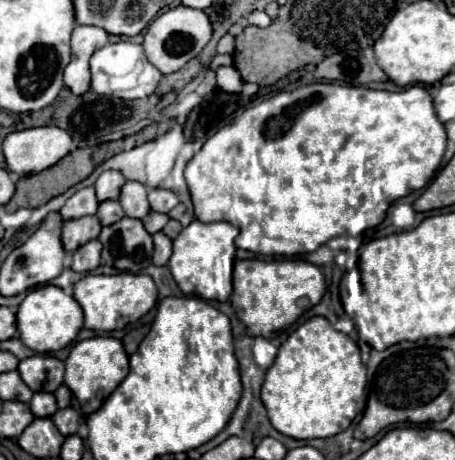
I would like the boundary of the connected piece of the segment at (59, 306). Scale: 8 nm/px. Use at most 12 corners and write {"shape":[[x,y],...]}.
{"shape":[[33,288],[17,310],[21,342],[49,354],[83,328],[77,300]]}

